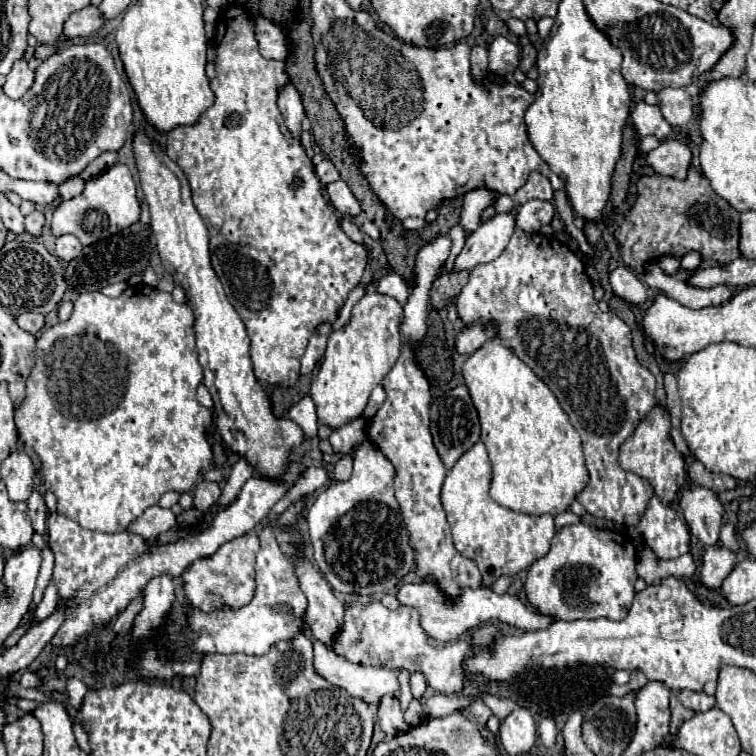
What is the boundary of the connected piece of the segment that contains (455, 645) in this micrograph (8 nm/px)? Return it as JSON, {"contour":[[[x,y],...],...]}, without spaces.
{"contour":[[[373,601],[365,607],[359,603],[347,607],[345,623],[337,633],[337,639],[331,645],[331,649],[337,655],[349,659],[351,663],[377,665],[387,669],[405,667],[411,673],[421,671],[427,679],[427,685],[431,685],[437,693],[453,695],[463,691],[463,683],[465,683],[463,661],[469,655],[471,649],[469,645],[471,643],[467,639],[459,639],[445,645],[443,649],[435,649],[429,645],[427,635],[421,631],[419,615],[417,611],[413,611],[413,607],[399,607],[395,611],[389,611],[379,601]]]}

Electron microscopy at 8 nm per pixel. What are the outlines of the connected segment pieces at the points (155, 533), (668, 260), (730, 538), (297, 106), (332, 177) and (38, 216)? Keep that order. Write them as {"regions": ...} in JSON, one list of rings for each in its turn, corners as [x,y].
{"regions":[[[[151,505],[151,507],[145,509],[145,513],[137,521],[133,521],[129,525],[129,531],[145,537],[147,541],[151,541],[151,539],[159,537],[161,533],[173,529],[175,525],[177,525],[177,521],[175,521],[175,513],[171,509]]],[[[667,255],[667,257],[663,257],[657,265],[663,269],[663,273],[667,273],[667,275],[675,275],[677,269],[679,269],[679,259]]],[[[725,525],[725,527],[721,529],[721,545],[737,553],[739,543],[737,543],[737,539],[735,539],[735,529],[733,529],[733,525]]],[[[287,83],[285,87],[281,87],[277,103],[279,103],[279,109],[283,113],[287,129],[291,131],[291,135],[297,141],[301,141],[301,119],[305,117],[305,111],[303,111],[301,97],[299,97],[297,89],[291,83]]],[[[323,159],[317,167],[315,167],[319,179],[323,185],[329,185],[331,181],[337,181],[339,179],[339,171],[335,169],[335,165],[329,161],[329,159]]],[[[37,209],[37,211],[33,211],[33,213],[29,213],[27,217],[25,217],[25,229],[31,233],[31,235],[39,235],[41,233],[41,227],[45,225],[45,215]]]]}

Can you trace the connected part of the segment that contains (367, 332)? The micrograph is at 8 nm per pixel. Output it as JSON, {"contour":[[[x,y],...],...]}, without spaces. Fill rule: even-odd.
{"contour":[[[369,291],[355,303],[355,307],[351,311],[351,321],[345,327],[341,327],[339,331],[331,333],[331,337],[327,341],[325,357],[321,361],[321,369],[311,383],[311,399],[317,407],[319,423],[329,425],[331,429],[339,429],[339,427],[355,421],[357,417],[361,417],[373,387],[383,381],[383,377],[391,371],[391,367],[399,359],[399,353],[401,353],[399,327],[401,327],[401,323],[403,323],[403,305],[389,295],[377,295],[377,291]]]}

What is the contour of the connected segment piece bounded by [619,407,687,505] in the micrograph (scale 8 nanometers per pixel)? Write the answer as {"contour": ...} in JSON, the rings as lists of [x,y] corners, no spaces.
{"contour":[[[653,407],[649,411],[649,415],[637,425],[637,429],[633,431],[633,435],[621,445],[621,455],[619,455],[619,465],[625,471],[631,471],[639,477],[643,477],[645,481],[649,481],[649,485],[655,489],[655,495],[661,499],[661,503],[671,505],[671,501],[677,497],[679,489],[685,485],[687,475],[685,475],[685,461],[681,457],[681,453],[675,449],[675,445],[669,441],[669,413]]]}

